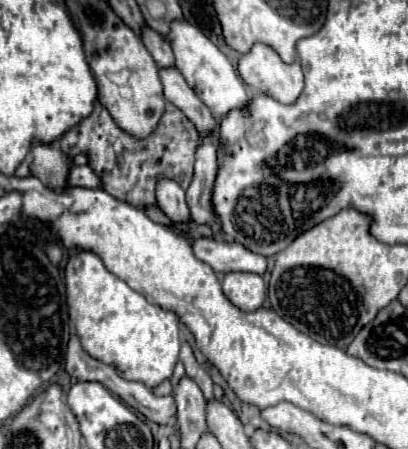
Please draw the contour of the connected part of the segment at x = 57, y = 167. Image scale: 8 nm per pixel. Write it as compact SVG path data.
M42 143L32 145L32 155L34 155L34 161L30 165L32 175L42 179L48 187L62 191L66 187L70 159L62 155L58 145L42 145Z

